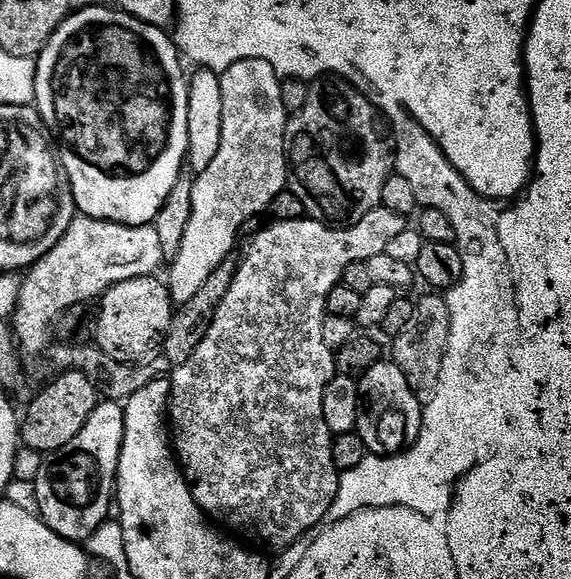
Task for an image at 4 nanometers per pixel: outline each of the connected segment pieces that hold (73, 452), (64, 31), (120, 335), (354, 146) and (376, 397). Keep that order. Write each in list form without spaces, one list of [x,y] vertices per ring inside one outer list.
[[[104,400],[96,405],[94,414],[78,430],[78,438],[64,447],[63,452],[55,453],[43,465],[35,480],[37,490],[39,517],[54,534],[63,540],[87,542],[91,536],[109,519],[108,511],[114,508],[114,493],[116,491],[116,471],[120,465],[120,447],[124,441],[124,404],[115,400]]]
[[[105,6],[103,8],[82,8],[73,11],[62,22],[62,26],[58,26],[58,30],[54,32],[50,38],[50,42],[47,46],[41,50],[39,56],[35,57],[36,61],[36,102],[35,109],[39,112],[40,117],[44,120],[45,129],[53,137],[60,136],[60,144],[58,140],[58,164],[63,172],[68,176],[68,181],[72,187],[72,193],[74,194],[74,202],[76,203],[76,211],[79,215],[89,216],[95,220],[109,220],[115,224],[125,224],[131,228],[137,228],[143,224],[152,224],[155,221],[156,215],[162,210],[162,206],[166,202],[166,198],[170,194],[170,190],[174,190],[174,182],[178,182],[178,178],[182,175],[186,168],[186,161],[188,159],[188,81],[189,77],[184,76],[184,68],[180,65],[182,61],[181,53],[178,51],[173,37],[169,35],[163,28],[156,28],[154,25],[147,24],[144,21],[139,21],[134,16],[128,16],[127,13],[121,12],[112,6]]]
[[[155,275],[130,278],[99,297],[100,313],[96,316],[94,344],[105,356],[123,364],[138,364],[147,361],[151,357],[148,355],[163,345],[164,336],[172,325],[174,305],[167,283],[156,279],[160,278]]]
[[[316,80],[308,89],[306,106],[291,113],[284,147],[288,153],[288,188],[299,198],[305,213],[311,219],[333,228],[349,228],[351,224],[362,222],[370,210],[380,207],[382,186],[396,172],[396,155],[392,153],[392,140],[384,132],[384,124],[376,117],[376,112],[359,99],[348,88],[328,85]]]
[[[381,362],[373,366],[365,376],[359,377],[358,383],[362,407],[356,431],[360,433],[362,442],[366,442],[369,453],[374,456],[398,456],[401,452],[407,452],[422,434],[420,427],[424,421],[424,413],[421,400],[416,397],[414,390],[410,390],[410,382],[406,382],[406,374],[402,374],[402,370],[394,362]]]

